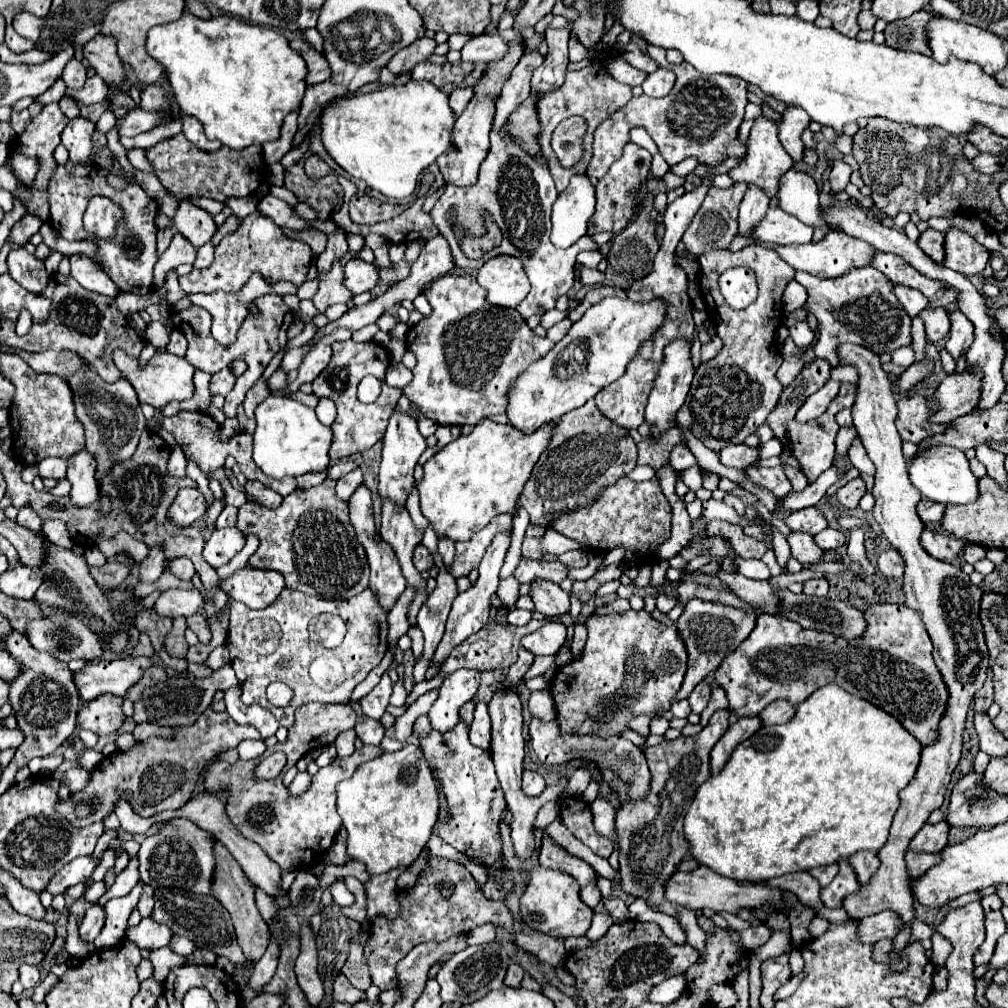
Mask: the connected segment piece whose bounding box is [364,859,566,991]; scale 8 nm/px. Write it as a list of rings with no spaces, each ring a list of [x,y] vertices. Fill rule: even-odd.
[[[434,859],[430,869],[418,877],[416,885],[412,889],[400,891],[400,903],[402,903],[402,913],[394,921],[372,921],[372,937],[368,945],[364,947],[364,959],[370,967],[370,977],[380,991],[396,989],[398,981],[394,979],[394,969],[396,963],[408,955],[412,947],[424,941],[444,941],[460,931],[472,931],[474,927],[492,923],[492,925],[502,925],[504,931],[514,935],[518,939],[520,949],[536,955],[544,963],[552,967],[564,965],[564,943],[558,941],[556,937],[544,935],[540,931],[532,931],[524,921],[516,921],[510,909],[506,907],[504,901],[490,901],[482,895],[476,879],[470,875],[470,871],[454,863],[450,859]],[[376,973],[376,979],[374,979]]]

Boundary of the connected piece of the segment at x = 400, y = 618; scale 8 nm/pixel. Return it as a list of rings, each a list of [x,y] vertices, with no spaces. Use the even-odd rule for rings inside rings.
[[[408,587],[400,599],[394,603],[392,611],[388,613],[388,649],[392,651],[392,663],[396,663],[396,649],[398,649],[398,637],[404,635],[408,631],[408,619],[406,619],[406,611],[408,611],[408,603],[412,603],[412,595],[416,595],[416,591],[412,591],[412,587]]]

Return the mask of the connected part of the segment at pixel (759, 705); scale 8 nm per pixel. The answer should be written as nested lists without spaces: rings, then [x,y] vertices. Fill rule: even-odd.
[[[876,603],[864,611],[864,619],[868,623],[864,635],[860,635],[860,639],[846,641],[824,631],[804,629],[798,623],[786,621],[778,615],[760,615],[748,639],[736,651],[732,651],[716,671],[716,683],[726,689],[730,711],[738,717],[756,717],[768,703],[776,699],[788,699],[788,703],[798,705],[812,691],[828,683],[836,683],[848,693],[858,695],[894,715],[922,745],[932,743],[934,731],[948,701],[948,691],[932,661],[932,641],[924,631],[924,623],[920,623],[920,615],[906,605]]]

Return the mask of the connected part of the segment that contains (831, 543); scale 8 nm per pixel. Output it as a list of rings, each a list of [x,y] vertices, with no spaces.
[[[828,527],[828,529],[824,529],[822,533],[814,535],[814,541],[818,543],[818,547],[824,547],[826,551],[830,551],[830,549],[840,549],[840,547],[846,543],[846,533],[840,531],[840,529]]]

